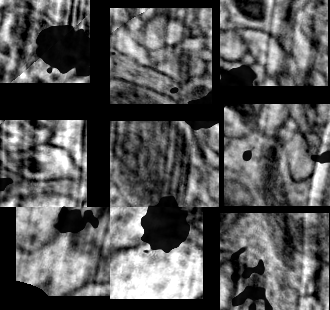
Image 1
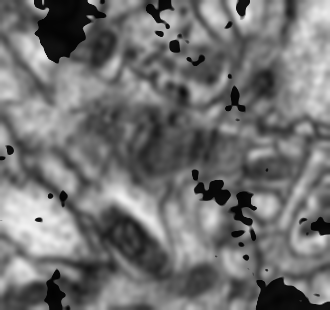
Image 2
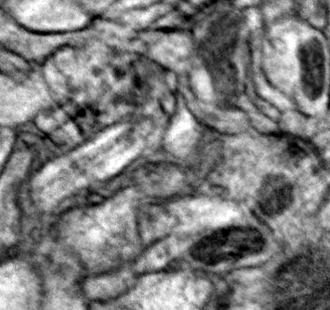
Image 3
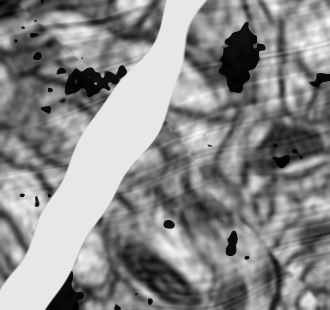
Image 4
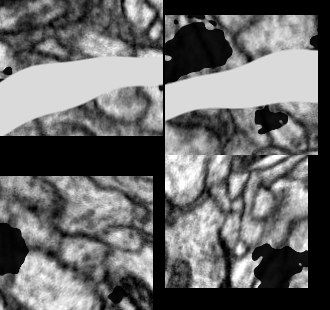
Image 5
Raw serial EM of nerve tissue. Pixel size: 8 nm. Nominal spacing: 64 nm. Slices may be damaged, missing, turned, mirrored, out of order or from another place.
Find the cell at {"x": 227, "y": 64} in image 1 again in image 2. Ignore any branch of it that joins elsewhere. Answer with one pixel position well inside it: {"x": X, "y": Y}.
{"x": 225, "y": 217}

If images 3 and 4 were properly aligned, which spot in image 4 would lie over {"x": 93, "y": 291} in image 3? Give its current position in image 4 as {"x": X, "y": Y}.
{"x": 0, "y": 137}

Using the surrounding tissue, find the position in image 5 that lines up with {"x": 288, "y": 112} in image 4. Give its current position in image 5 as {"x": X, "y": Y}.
{"x": 279, "y": 146}

